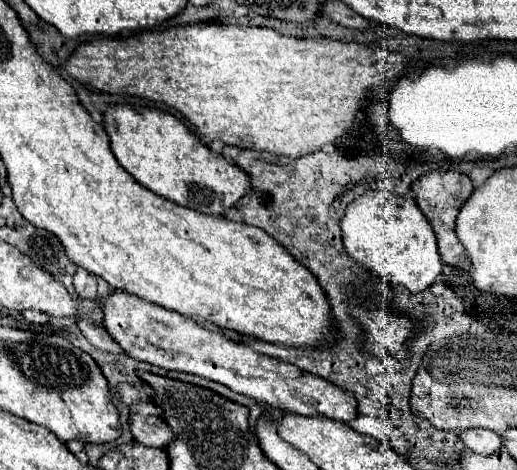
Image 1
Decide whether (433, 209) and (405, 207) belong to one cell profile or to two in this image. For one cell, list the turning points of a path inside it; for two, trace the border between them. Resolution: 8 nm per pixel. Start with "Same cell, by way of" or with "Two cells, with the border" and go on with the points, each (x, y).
Two cells, with the border (410, 194), (419, 205), (420, 211), (428, 220), (428, 223), (432, 226), (440, 257), (445, 266)

